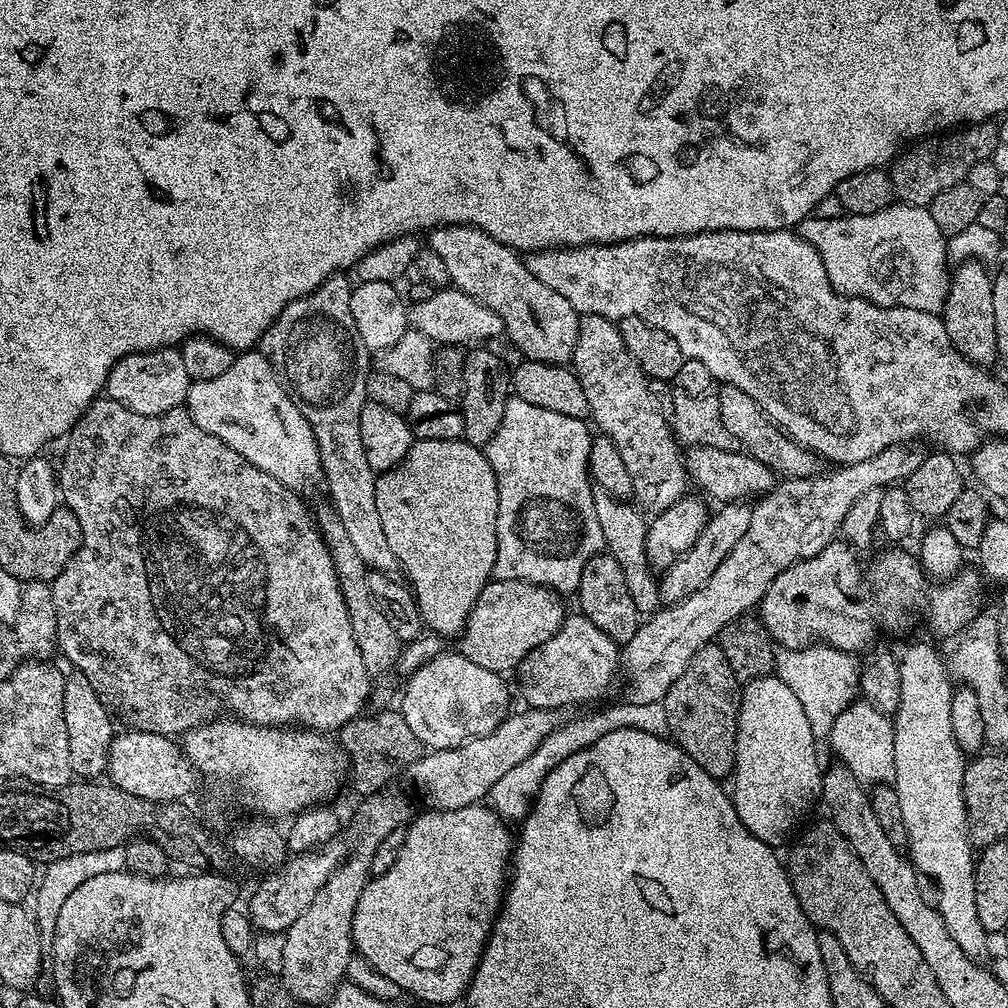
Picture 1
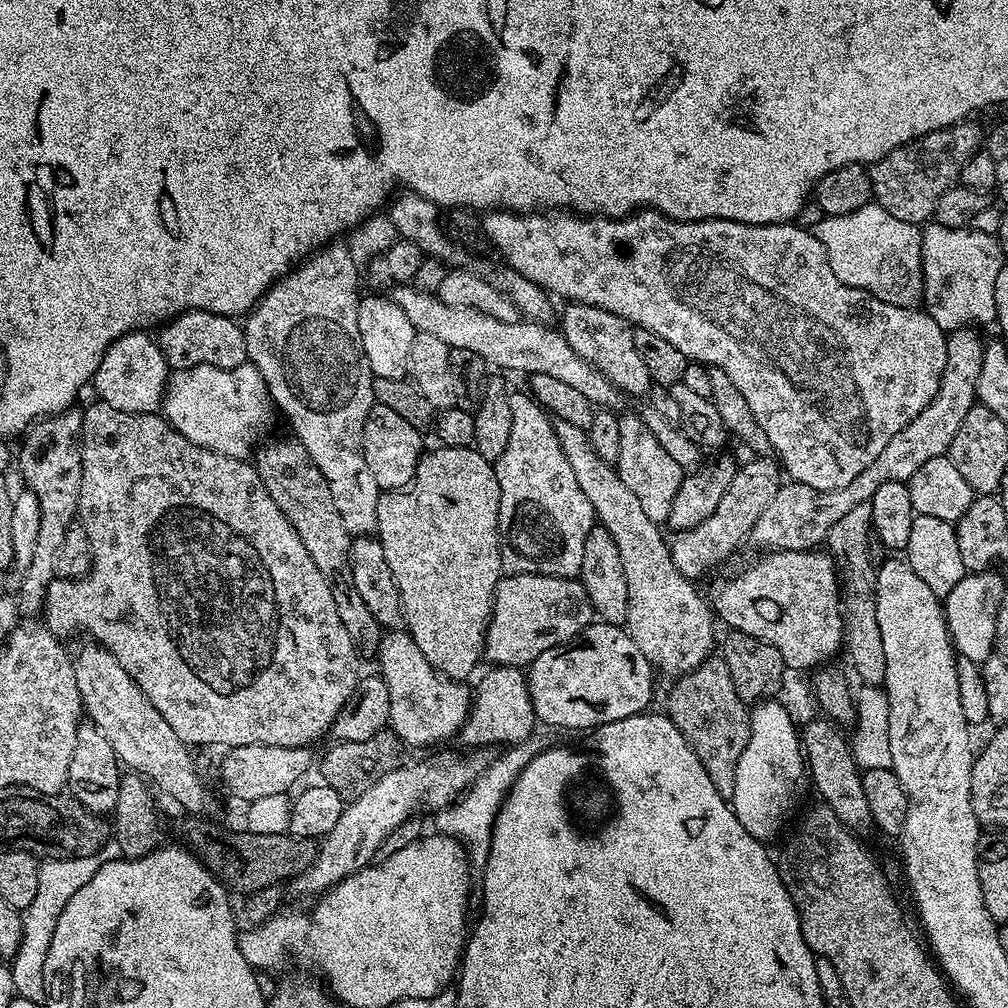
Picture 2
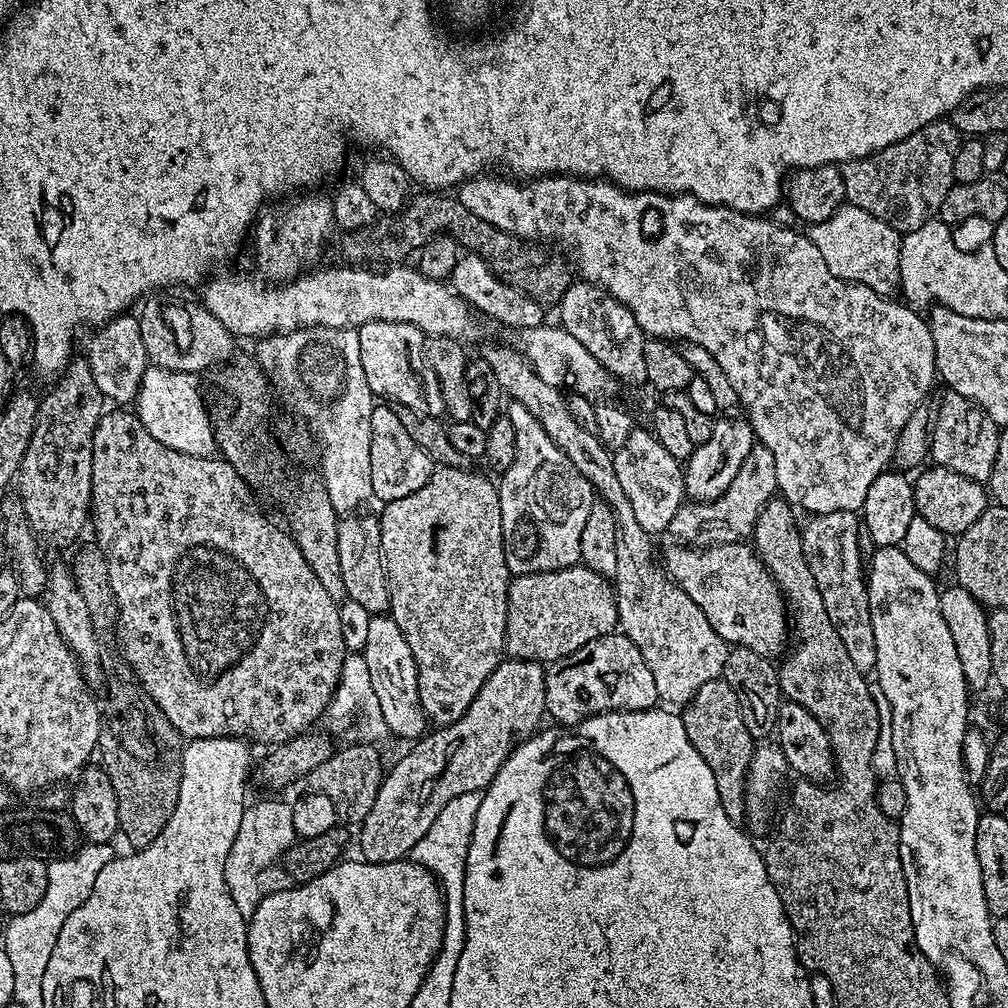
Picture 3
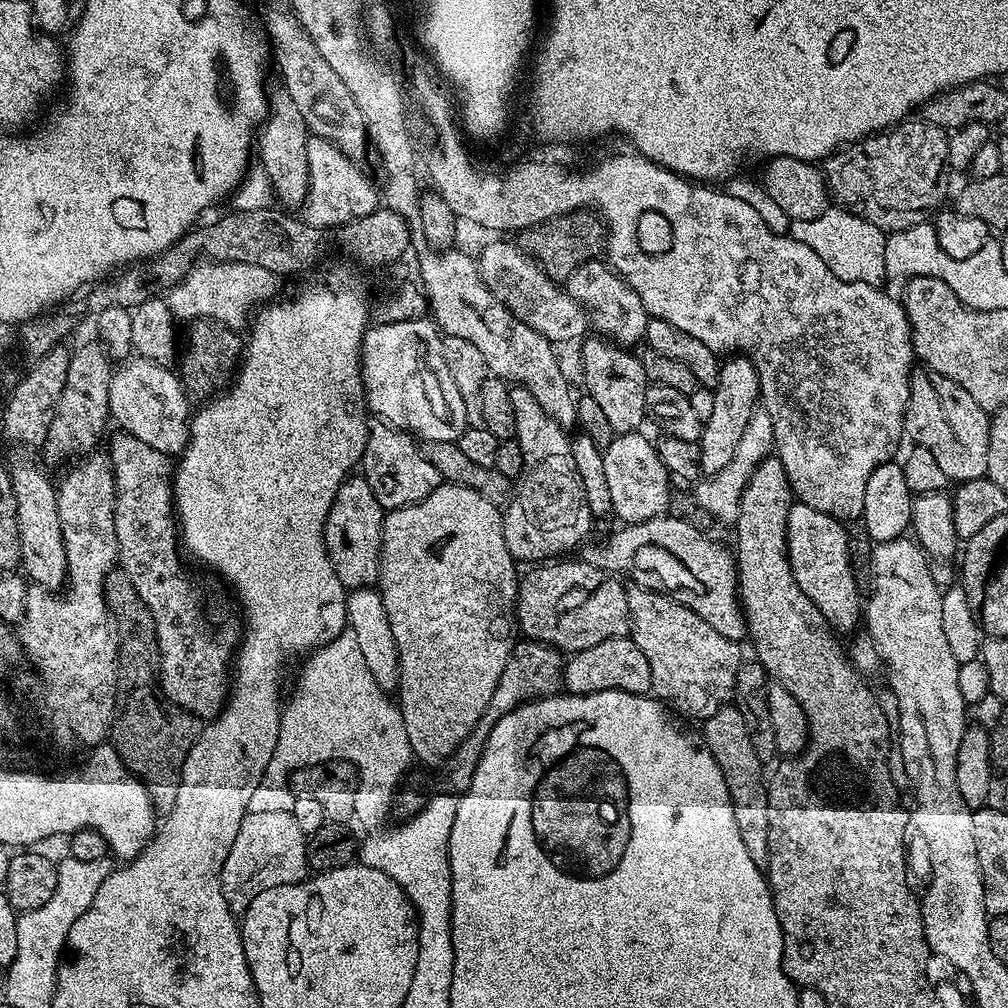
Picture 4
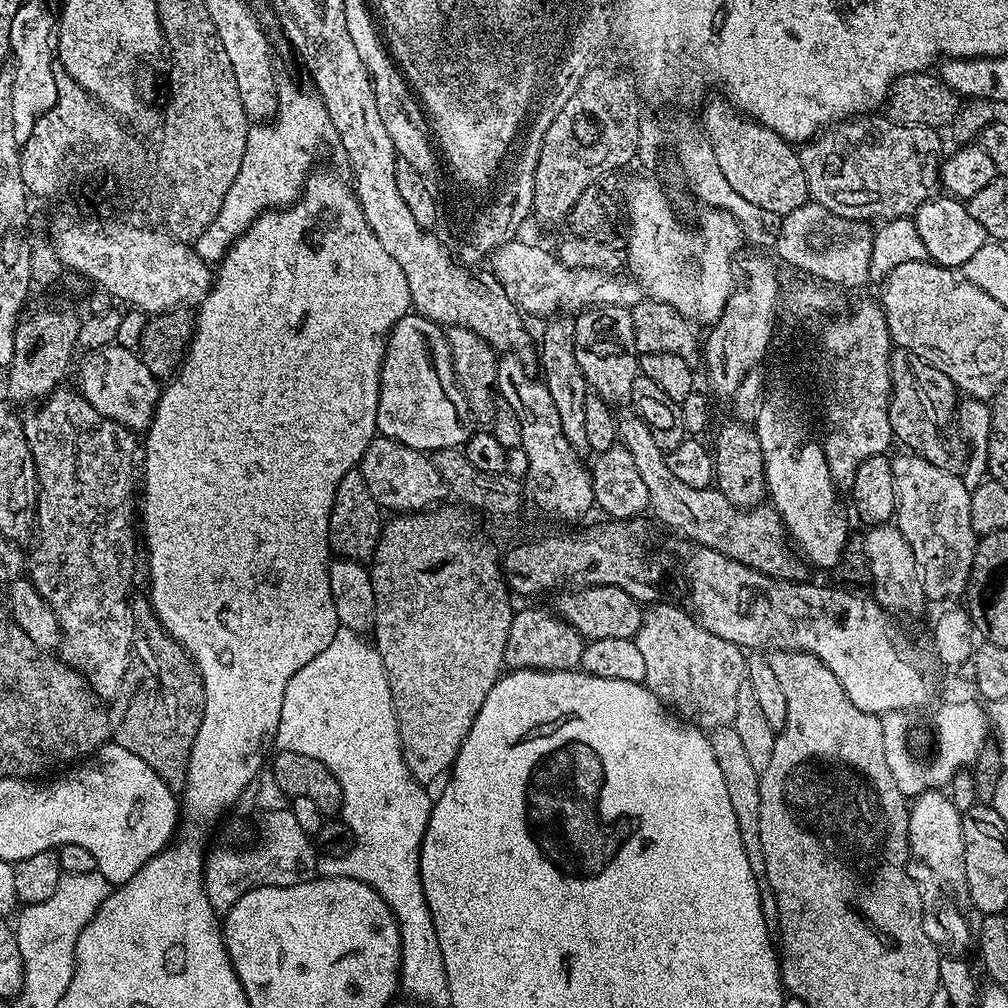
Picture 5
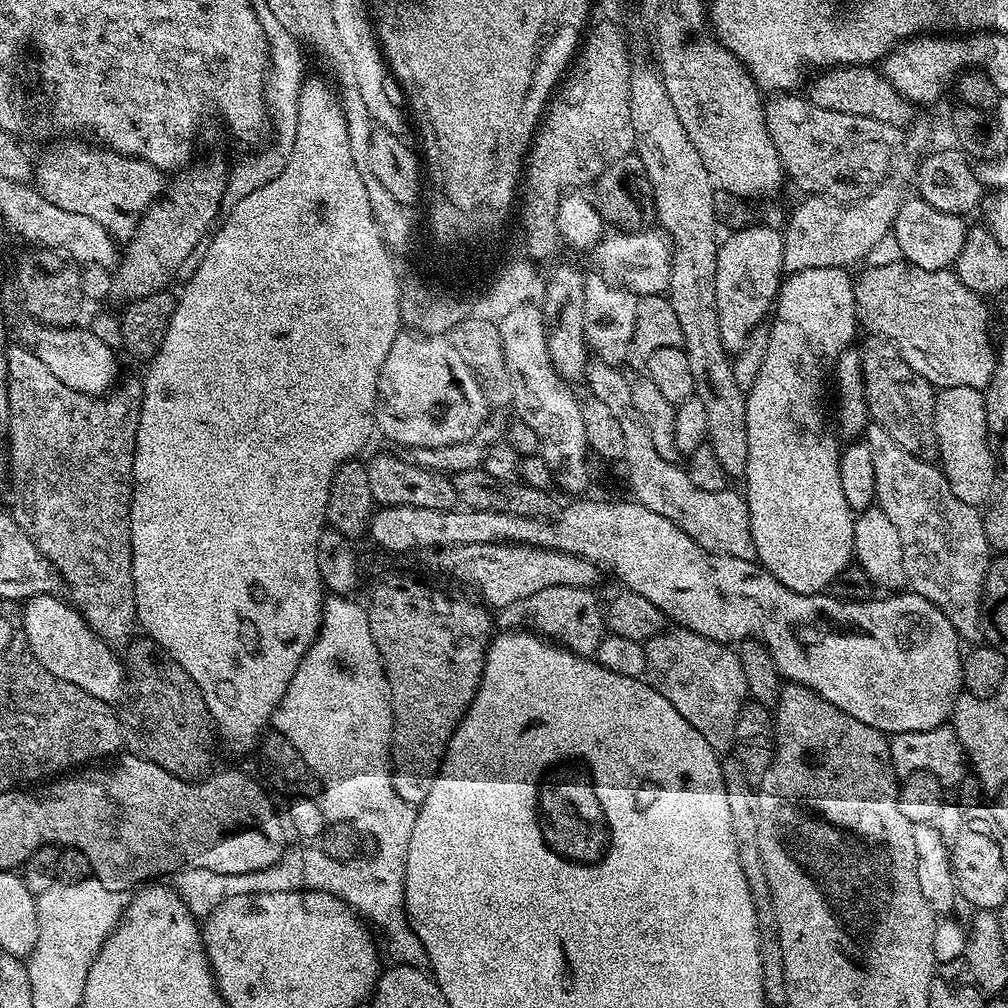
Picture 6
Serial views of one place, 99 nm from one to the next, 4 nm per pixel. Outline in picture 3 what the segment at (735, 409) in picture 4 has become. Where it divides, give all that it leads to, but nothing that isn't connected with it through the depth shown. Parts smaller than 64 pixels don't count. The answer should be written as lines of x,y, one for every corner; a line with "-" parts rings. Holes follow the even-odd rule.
720,414
713,419
710,438
706,442
695,445
690,458
683,465
684,469
684,494
689,501
703,502
716,500
734,482
738,470
742,470
742,462
746,462
746,454
758,442
756,433
752,431
752,423
743,415

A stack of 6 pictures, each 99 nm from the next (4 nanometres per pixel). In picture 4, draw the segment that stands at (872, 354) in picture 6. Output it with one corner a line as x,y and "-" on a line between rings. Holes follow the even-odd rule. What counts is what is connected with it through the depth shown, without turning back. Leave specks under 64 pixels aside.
928,370
913,371
910,382
910,398
904,411
904,434
910,441
921,444
932,455
936,468
952,482
965,480
983,480
988,475
988,447
990,446
990,416
974,398
958,382
946,378
942,374

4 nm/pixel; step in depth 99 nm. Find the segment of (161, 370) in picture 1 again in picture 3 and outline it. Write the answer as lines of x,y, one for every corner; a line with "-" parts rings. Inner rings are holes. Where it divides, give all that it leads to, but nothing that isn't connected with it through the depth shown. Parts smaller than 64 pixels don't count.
121,314
113,316
95,329
92,341
88,344
86,359
90,374
94,374
94,383
104,396
105,401
116,406
128,406
133,403
140,389
144,372
150,363
147,358
145,343
139,326
139,315

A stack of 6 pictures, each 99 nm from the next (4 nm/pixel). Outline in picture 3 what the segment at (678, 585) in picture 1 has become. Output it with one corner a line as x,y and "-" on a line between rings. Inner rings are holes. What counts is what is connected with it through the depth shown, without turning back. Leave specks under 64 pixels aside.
757,442
750,454
746,454
746,462
742,462
742,470
738,470
726,494
716,500
684,503
678,514
674,514
667,535
673,536
673,541
699,549
710,548
713,544
747,541
758,522
758,514
762,514
766,502
773,500
777,492
774,454

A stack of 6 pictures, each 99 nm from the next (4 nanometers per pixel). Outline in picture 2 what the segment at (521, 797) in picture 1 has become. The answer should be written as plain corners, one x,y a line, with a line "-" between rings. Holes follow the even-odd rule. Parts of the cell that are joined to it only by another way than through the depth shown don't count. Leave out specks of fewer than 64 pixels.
533,734
520,744
511,745
507,750
501,751
504,753
497,760
493,759
489,763
488,767
480,773
480,777
473,782
471,788
456,803
435,813
435,831
441,836
452,836
469,849
483,849
492,839
492,826
496,823
496,815
500,812
500,807
504,805
508,791
514,786
514,782
520,777
524,767
539,752
544,751
545,747
546,741
540,737
540,734

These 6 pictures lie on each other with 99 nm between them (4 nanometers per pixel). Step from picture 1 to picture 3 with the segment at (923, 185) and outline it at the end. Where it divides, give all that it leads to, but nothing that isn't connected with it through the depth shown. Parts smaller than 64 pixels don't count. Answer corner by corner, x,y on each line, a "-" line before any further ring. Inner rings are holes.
941,118
922,126
922,130
914,130
902,142
847,161
842,168
847,203
874,214
874,218
882,218
882,222
901,234
918,230
939,213
942,198
952,188
954,154
958,154
961,143
962,133
952,125
951,119

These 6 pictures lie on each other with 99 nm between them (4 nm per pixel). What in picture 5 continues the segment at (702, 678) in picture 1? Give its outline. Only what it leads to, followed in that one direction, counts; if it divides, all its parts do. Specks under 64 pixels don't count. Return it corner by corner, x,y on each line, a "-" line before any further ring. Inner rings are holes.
731,726
715,729
711,733
714,758
722,770
722,778
726,778
726,794
730,794
730,806
734,806
734,818
738,818
738,830
742,834
742,842
746,850
746,858
750,858
750,870
754,870
754,878
758,882
758,894
762,902
762,918
766,918
769,930
779,929
778,901
774,899
774,890
770,890
770,878
766,878
766,858
762,854
762,838
760,837
760,773
754,770
741,739

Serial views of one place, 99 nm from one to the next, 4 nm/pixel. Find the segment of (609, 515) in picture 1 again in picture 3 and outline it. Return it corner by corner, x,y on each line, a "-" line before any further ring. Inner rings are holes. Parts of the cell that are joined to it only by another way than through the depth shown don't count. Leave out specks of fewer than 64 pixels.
496,344
482,352
482,359
490,362
494,375
498,377
501,393
509,401
526,406
526,410
530,410
530,414
538,418
542,430
550,434
550,442
554,442
554,446
558,446
558,450
562,450
562,454
570,458
572,465
591,482
599,499
605,500
610,510
614,510
614,518
618,522
618,570
614,577
614,587
619,631
628,636
630,642
638,646
642,658
646,658
646,666
650,666
650,674
654,674
654,686
658,686
660,700
669,700
677,706
687,704
702,686
706,686
706,682
723,677
730,645
722,639
718,630
714,630
714,626
710,626
710,621
706,619
706,614
702,614
702,610
698,610
694,598
690,598
686,590
682,590
673,582
672,577
658,563
657,557
656,560
652,557
653,537
646,530
642,530
638,518
634,518
634,510
630,507
630,500
626,498
626,490
622,490
622,482
618,482
618,474
614,470
613,453
597,438
595,432
586,430
586,426
580,425
574,414
570,414
568,396
561,389
550,386
550,382
542,382
542,378
538,378
534,366
530,366
519,347
507,348
504,344

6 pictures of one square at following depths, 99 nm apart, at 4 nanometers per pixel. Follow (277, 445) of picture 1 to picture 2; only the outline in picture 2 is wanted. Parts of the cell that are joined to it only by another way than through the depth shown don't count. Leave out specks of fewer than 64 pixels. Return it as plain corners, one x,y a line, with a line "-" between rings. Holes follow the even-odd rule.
252,364
234,369
200,365
171,373
162,412
174,430
190,442
227,456
244,458
249,455
248,447
255,445
271,426
274,405
262,374

